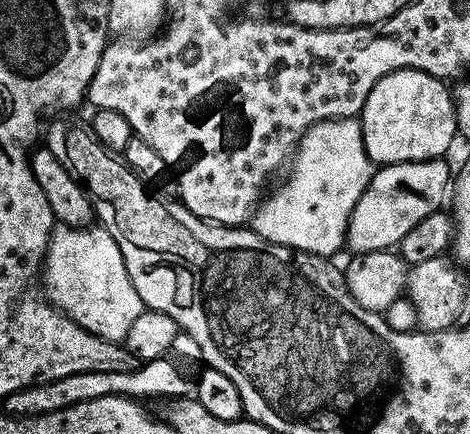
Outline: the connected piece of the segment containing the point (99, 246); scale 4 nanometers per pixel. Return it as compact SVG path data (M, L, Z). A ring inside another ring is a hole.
M62 225L54 226L49 244L45 250L45 262L43 264L43 279L45 275L45 291L44 298L48 299L58 311L62 311L67 317L71 317L83 329L87 329L91 333L95 333L99 337L103 337L112 343L121 343L127 337L127 329L131 329L131 325L135 321L135 317L139 317L141 311L146 310L143 301L139 297L139 293L135 293L135 285L131 285L131 277L127 277L127 265L123 265L123 253L119 253L119 245L115 245L113 238L103 229L93 231L92 226L88 227L66 227Z

